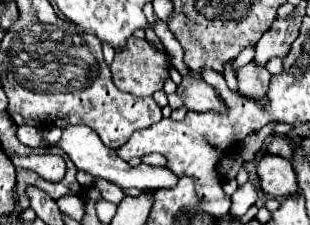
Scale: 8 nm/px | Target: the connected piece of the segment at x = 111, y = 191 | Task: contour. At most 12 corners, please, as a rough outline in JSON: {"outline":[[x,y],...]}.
{"outline":[[95,179],[93,187],[101,191],[103,199],[117,199],[125,197],[121,189],[113,183]]}

